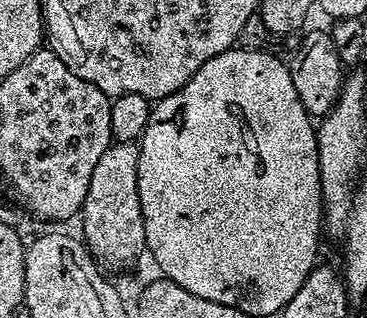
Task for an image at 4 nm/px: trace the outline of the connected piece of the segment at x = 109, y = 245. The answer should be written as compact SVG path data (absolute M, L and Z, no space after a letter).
M119 141L111 143L100 155L96 168L92 171L92 183L88 183L88 195L82 204L80 222L82 221L81 240L90 251L91 257L99 266L110 269L126 269L141 253L147 252L144 235L144 215L140 211L140 191L138 190L138 145Z

